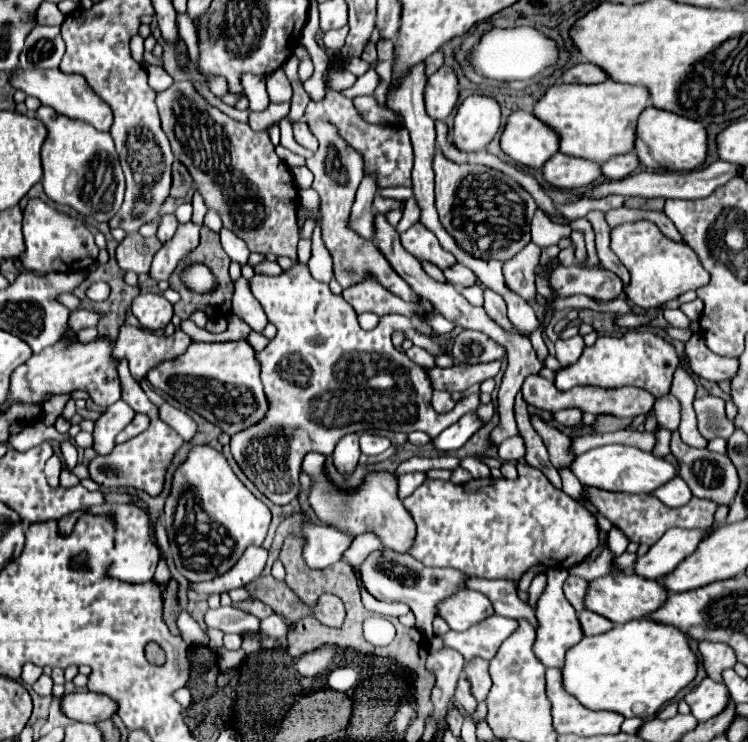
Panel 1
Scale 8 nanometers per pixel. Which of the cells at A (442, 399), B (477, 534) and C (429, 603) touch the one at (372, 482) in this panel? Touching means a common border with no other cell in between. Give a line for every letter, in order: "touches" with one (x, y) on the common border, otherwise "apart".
A: apart
B: touches (414, 524)
C: touches (394, 549)

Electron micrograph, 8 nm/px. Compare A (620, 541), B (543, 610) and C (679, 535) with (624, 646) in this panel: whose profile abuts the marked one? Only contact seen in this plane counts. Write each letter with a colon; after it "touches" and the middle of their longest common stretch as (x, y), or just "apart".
A: apart
B: touches (568, 649)
C: apart

